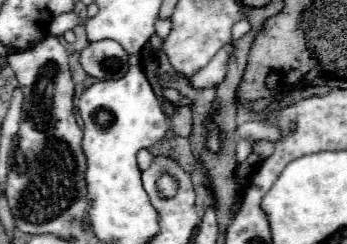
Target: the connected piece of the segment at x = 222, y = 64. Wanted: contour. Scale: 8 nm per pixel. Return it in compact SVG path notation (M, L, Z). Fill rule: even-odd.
M230 42L210 60L206 68L202 68L198 74L192 76L190 80L192 88L216 88L226 76L226 68L228 68L228 60L232 52L234 52L234 44Z

